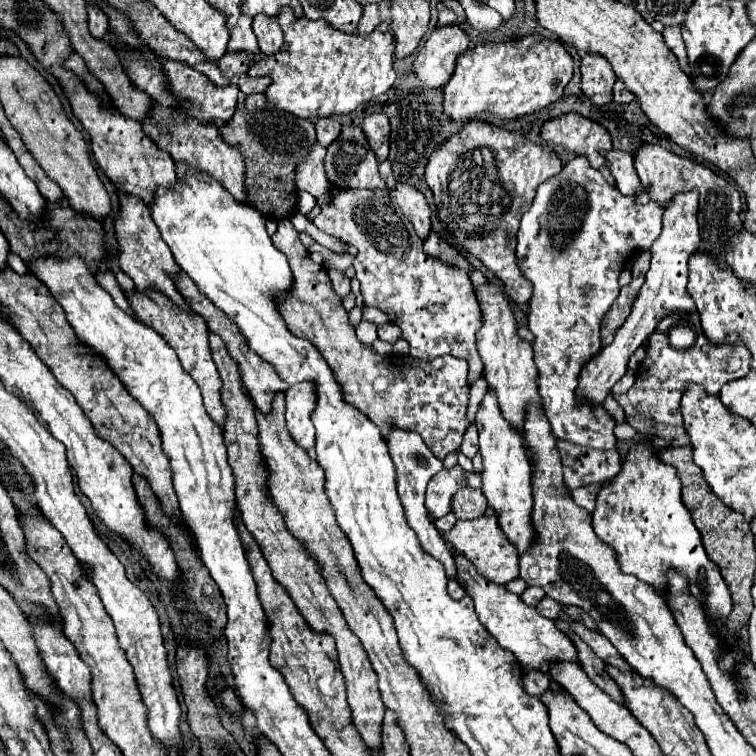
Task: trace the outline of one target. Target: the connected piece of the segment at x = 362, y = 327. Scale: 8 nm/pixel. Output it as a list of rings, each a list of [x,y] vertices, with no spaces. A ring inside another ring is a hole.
[[[361,320],[361,324],[355,328],[357,332],[357,338],[366,345],[371,345],[377,338],[377,326],[371,324],[371,322],[365,322]]]

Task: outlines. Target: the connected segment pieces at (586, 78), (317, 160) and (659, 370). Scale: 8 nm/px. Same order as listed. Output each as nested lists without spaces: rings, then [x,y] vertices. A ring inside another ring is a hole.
[[[585,54],[581,60],[581,88],[583,94],[597,106],[611,102],[611,92],[615,84],[615,74],[611,64],[599,54]]]
[[[317,144],[311,150],[311,154],[297,166],[297,188],[313,194],[317,200],[309,216],[317,216],[321,212],[321,204],[327,204],[333,198],[333,188],[325,176],[323,158],[325,158],[325,148]]]
[[[671,314],[663,318],[655,332],[649,336],[647,344],[647,356],[641,362],[637,370],[637,380],[629,388],[627,394],[615,396],[617,402],[623,406],[627,414],[627,422],[645,436],[659,436],[665,440],[675,440],[679,436],[685,436],[685,426],[683,426],[683,414],[681,414],[681,396],[689,384],[699,384],[709,392],[711,396],[717,396],[721,386],[745,376],[751,368],[751,354],[745,346],[717,346],[711,344],[699,326],[699,316],[697,314]],[[673,326],[689,326],[695,332],[695,342],[687,350],[675,350],[669,346],[669,330]]]

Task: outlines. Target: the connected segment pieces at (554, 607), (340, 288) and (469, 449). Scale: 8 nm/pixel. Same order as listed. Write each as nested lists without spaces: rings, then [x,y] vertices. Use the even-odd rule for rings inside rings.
[[[545,596],[545,598],[541,600],[541,604],[537,604],[535,608],[537,608],[537,612],[539,612],[541,616],[547,616],[547,618],[553,618],[553,620],[555,620],[555,618],[557,618],[557,612],[563,610],[565,606],[559,604],[559,602],[555,602],[553,598]]]
[[[329,270],[329,276],[331,276],[331,282],[333,282],[333,290],[345,298],[349,292],[351,292],[351,286],[349,286],[349,278],[343,274],[343,272],[337,272],[337,270]]]
[[[471,424],[463,436],[463,444],[461,444],[461,452],[467,458],[473,458],[479,452],[479,444],[477,444],[477,426]]]

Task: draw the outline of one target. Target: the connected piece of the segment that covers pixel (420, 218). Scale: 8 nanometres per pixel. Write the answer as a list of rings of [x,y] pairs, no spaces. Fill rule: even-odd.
[[[397,184],[397,188],[391,194],[399,208],[403,210],[403,214],[411,220],[417,236],[421,240],[427,240],[431,232],[431,210],[427,206],[425,196],[409,184]]]

